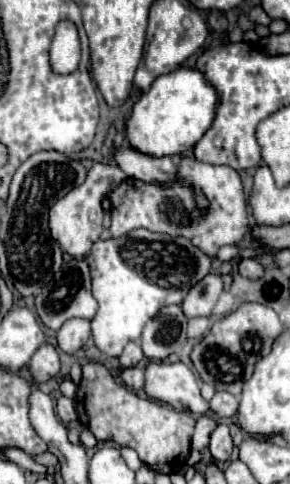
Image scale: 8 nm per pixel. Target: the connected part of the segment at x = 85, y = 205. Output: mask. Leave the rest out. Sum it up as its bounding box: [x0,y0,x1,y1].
[49,162,127,258]

